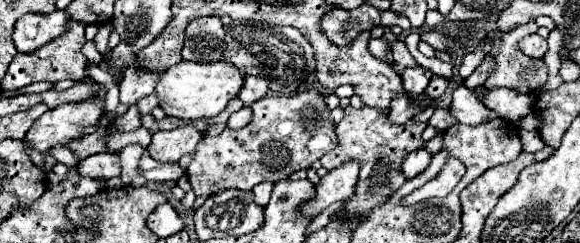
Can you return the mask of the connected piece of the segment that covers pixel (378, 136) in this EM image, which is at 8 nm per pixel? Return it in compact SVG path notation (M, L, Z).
M346 107L342 121L336 125L338 145L326 153L320 161L322 167L332 171L342 163L356 161L360 163L360 175L354 189L354 195L346 201L342 201L342 207L330 217L330 219L348 219L354 225L362 223L366 215L372 211L372 207L378 207L386 201L390 201L390 193L394 193L404 181L402 173L402 161L408 153L422 149L426 143L422 139L422 131L426 129L426 123L406 123L406 125L394 125L386 119L386 109L374 109L374 107Z

